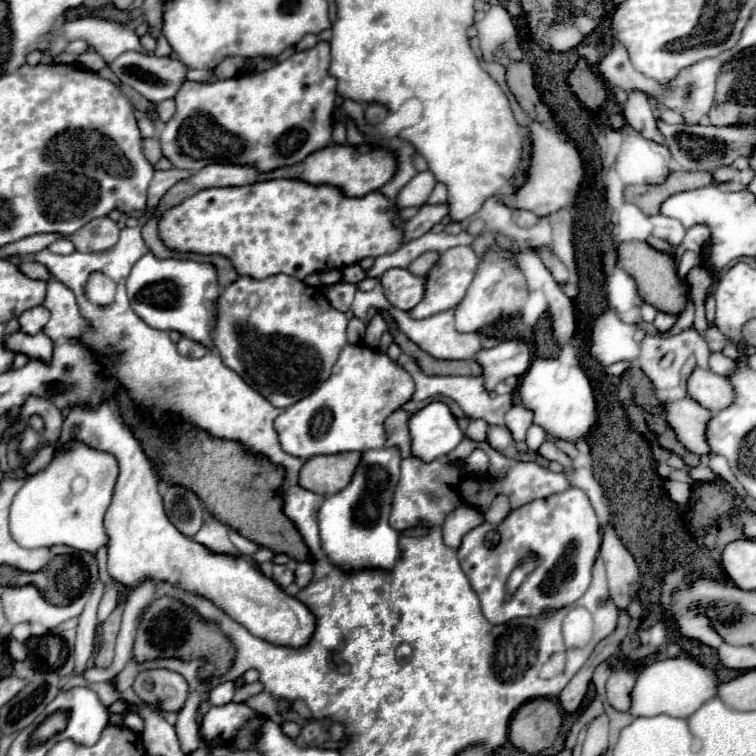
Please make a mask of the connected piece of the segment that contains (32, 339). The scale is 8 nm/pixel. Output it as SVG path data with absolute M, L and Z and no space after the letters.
M19 332L19 334L9 336L5 342L7 342L7 346L15 354L17 352L23 352L29 358L37 358L37 360L43 360L43 362L49 362L51 360L51 354L53 354L53 342L43 332L39 332L35 336L29 336L25 332Z

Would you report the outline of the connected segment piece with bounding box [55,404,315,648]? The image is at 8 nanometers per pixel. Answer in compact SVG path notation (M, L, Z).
M101 404L99 408L71 408L63 422L55 452L63 452L71 442L81 442L89 448L109 452L119 462L115 494L103 520L109 536L107 572L113 580L129 588L139 588L149 580L169 582L183 592L211 600L217 608L227 612L227 616L243 624L251 634L271 644L303 648L311 642L315 632L315 616L303 602L289 596L283 588L279 588L279 584L275 584L275 580L271 580L271 576L261 572L243 556L213 552L207 546L183 536L169 522L157 490L159 478L153 464L133 438L131 430L113 414L109 404Z

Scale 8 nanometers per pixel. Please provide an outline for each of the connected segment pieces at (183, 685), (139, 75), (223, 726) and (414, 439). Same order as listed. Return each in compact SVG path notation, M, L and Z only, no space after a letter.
M151 668L137 674L133 692L155 710L181 710L187 698L187 682L167 668Z
M125 52L123 56L115 58L109 68L113 70L113 74L127 86L131 86L133 90L137 90L141 96L145 96L151 102L163 102L167 98L173 98L179 88L185 82L185 76L189 72L189 68L179 60L179 58L159 58L155 54L141 54L141 52Z
M227 704L221 708L211 708L201 720L201 738L211 746L227 744L235 732L253 716L247 704Z
M441 400L429 402L423 410L411 416L409 432L411 454L423 462L433 462L435 458L449 454L465 438L449 404Z

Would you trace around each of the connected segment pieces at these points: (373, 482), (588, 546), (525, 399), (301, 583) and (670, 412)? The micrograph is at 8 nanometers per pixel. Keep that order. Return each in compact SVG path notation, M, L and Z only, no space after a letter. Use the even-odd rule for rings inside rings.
M397 448L367 450L353 476L353 482L341 492L327 496L319 508L319 530L323 550L341 568L383 568L391 570L399 556L399 532L389 526L391 498L399 480L401 454Z
M569 488L561 494L549 496L545 500L535 500L513 510L495 530L499 532L499 542L487 544L487 532L493 530L491 524L483 522L463 536L459 548L459 562L467 574L473 590L481 600L483 614L493 624L505 624L507 620L521 616L537 616L543 608L561 608L563 604L573 604L579 600L589 584L593 562L601 548L601 532L597 514L579 488ZM525 552L537 552L543 562L527 576L517 594L505 602L505 580L513 566L525 556Z
M571 348L561 350L557 358L537 358L533 360L531 368L523 376L519 384L521 404L535 412L535 424L539 424L545 432L567 440L579 442L587 440L589 432L597 422L597 406L589 378L579 366L577 354Z
M299 562L295 570L295 584L297 588L305 588L313 576L313 566L309 562Z
M683 398L665 402L665 416L687 450L699 456L711 454L711 446L707 444L707 420L711 420L713 414L707 408L693 398Z

